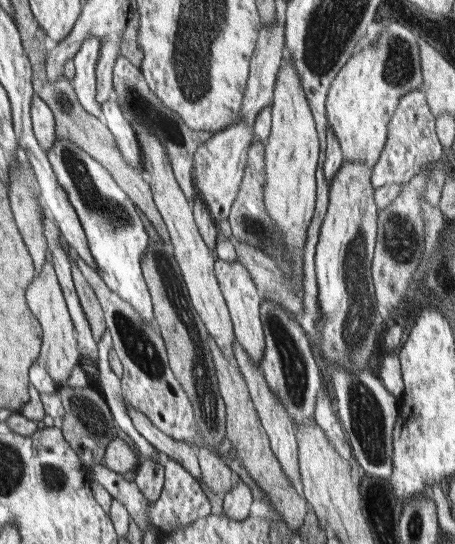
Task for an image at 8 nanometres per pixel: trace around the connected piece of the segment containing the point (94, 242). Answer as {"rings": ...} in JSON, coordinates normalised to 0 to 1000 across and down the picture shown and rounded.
{"rings":[[[119,257],[119,268],[101,278],[103,290],[114,303],[114,313],[123,322],[127,336],[145,351],[154,375],[163,381],[180,419],[185,421],[207,485],[215,489],[215,504],[229,517],[240,544],[251,544],[290,559],[290,566],[308,577],[316,592],[338,594],[338,572],[332,553],[332,540],[321,522],[312,500],[312,474],[325,460],[330,434],[316,419],[316,408],[308,390],[290,366],[268,349],[262,338],[246,327],[246,322],[220,303],[207,290],[200,290],[191,279],[185,279],[174,268],[154,257]]]}

